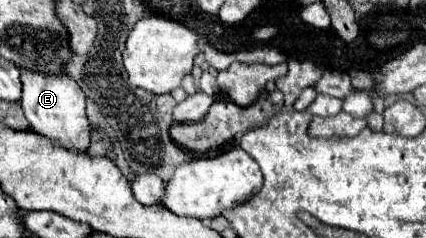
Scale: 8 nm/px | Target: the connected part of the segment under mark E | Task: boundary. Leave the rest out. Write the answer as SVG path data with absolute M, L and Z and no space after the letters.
M21 69L23 83L23 99L21 107L31 123L31 127L53 141L59 141L67 149L87 149L89 145L89 119L85 115L85 95L81 87L65 73L61 75L45 75L29 69Z

